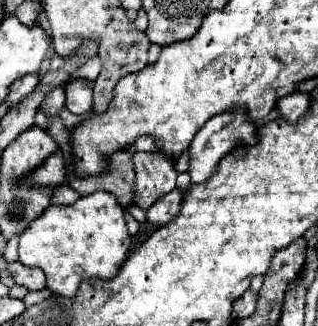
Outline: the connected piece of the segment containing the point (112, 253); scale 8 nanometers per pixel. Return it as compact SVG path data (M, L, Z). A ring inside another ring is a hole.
M98 190L96 194L90 196L82 196L78 198L74 204L70 206L48 206L48 210L44 210L36 222L32 220L32 224L20 234L20 248L18 248L18 258L22 264L26 266L38 266L44 270L46 274L46 286L64 298L74 298L74 294L78 292L78 286L88 280L88 278L114 278L120 272L122 262L128 256L132 238L128 234L126 222L124 222L124 210L118 204L116 198L112 198L112 194Z

